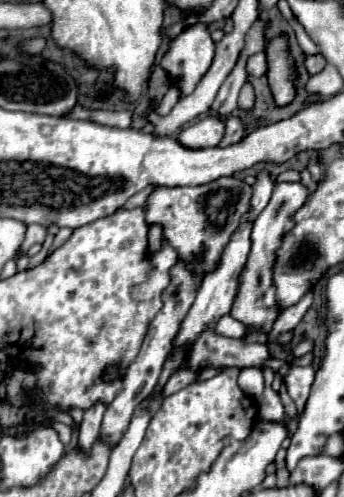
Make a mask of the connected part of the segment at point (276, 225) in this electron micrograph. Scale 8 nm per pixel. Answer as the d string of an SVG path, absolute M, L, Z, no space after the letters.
M300 180L298 182L278 182L274 186L268 206L258 214L258 220L254 220L254 228L250 234L250 240L252 240L250 256L244 264L244 270L238 276L238 290L236 290L234 304L230 310L230 316L236 318L238 322L242 322L250 334L252 332L270 334L274 322L278 320L278 316L282 312L282 308L278 308L278 298L276 298L276 288L274 288L274 278L272 278L274 260L278 258L278 248L282 246L282 236L286 236L286 232L290 232L290 228L294 228L294 212L298 212L298 208L302 208L302 204L306 204L308 198L310 198L310 190Z

